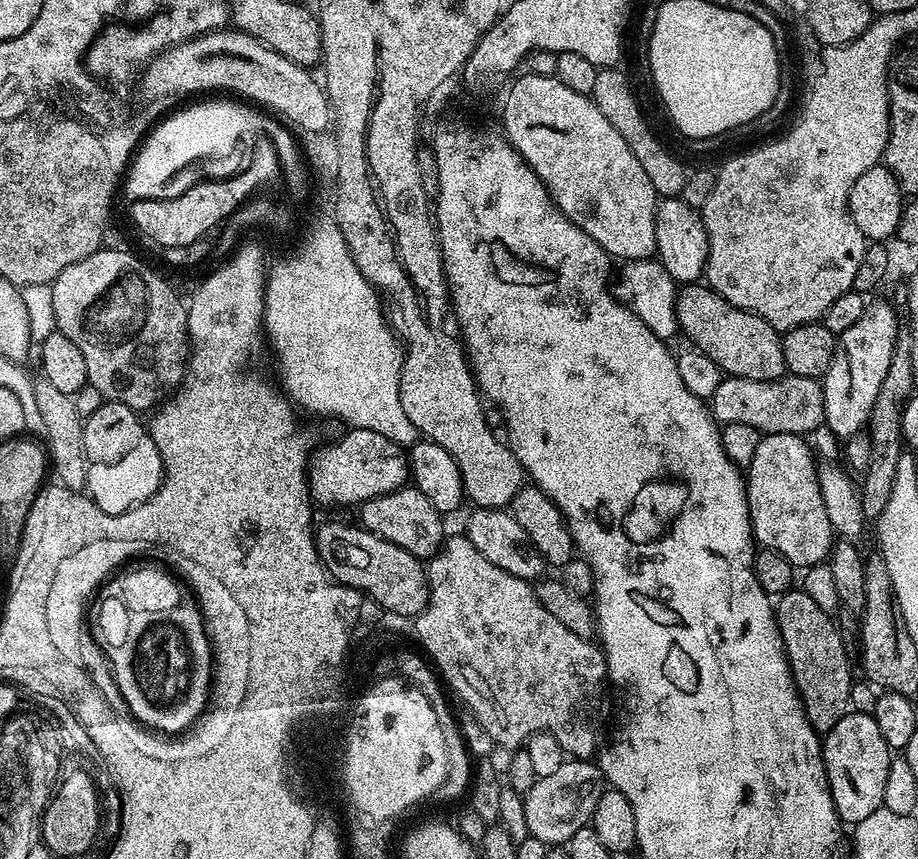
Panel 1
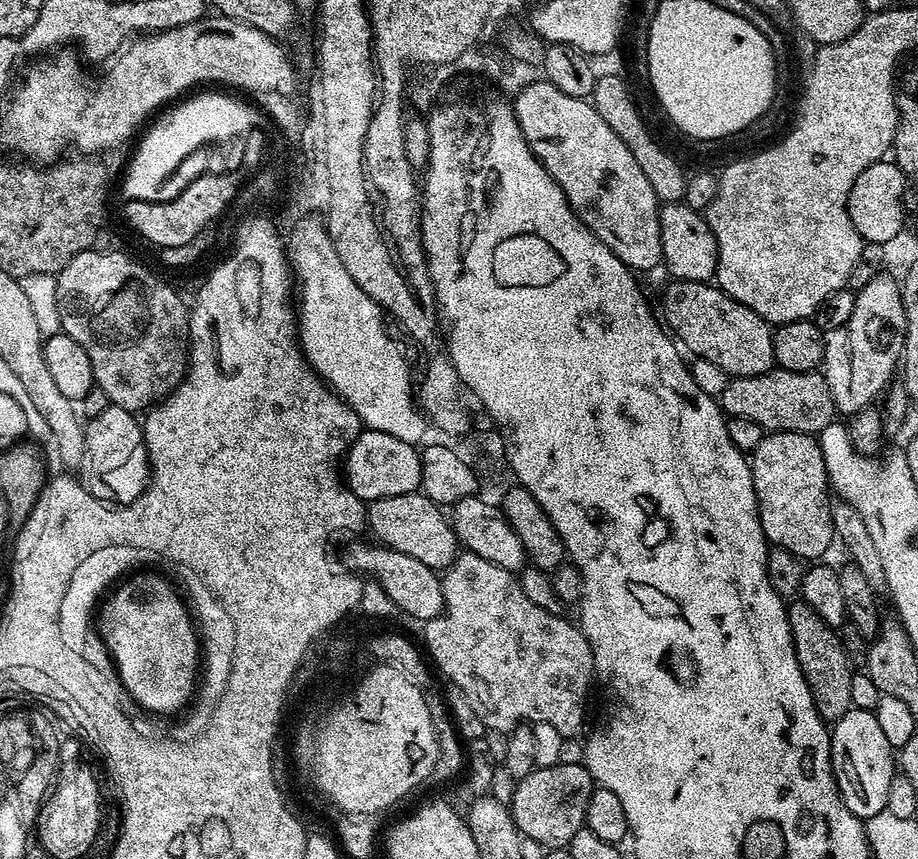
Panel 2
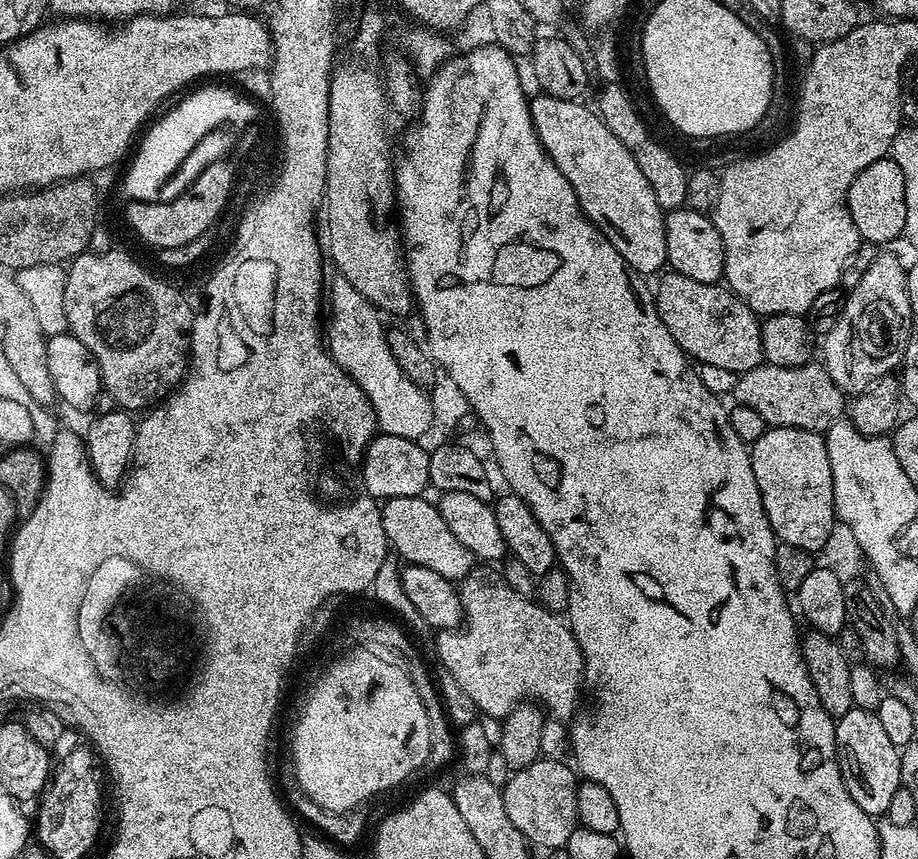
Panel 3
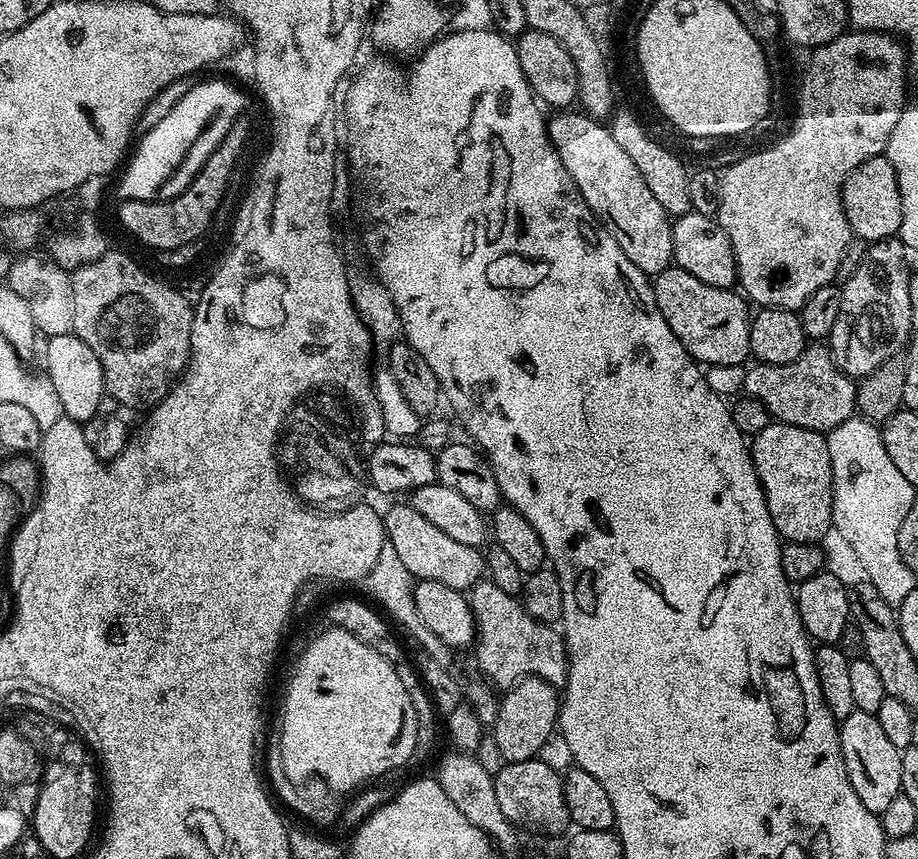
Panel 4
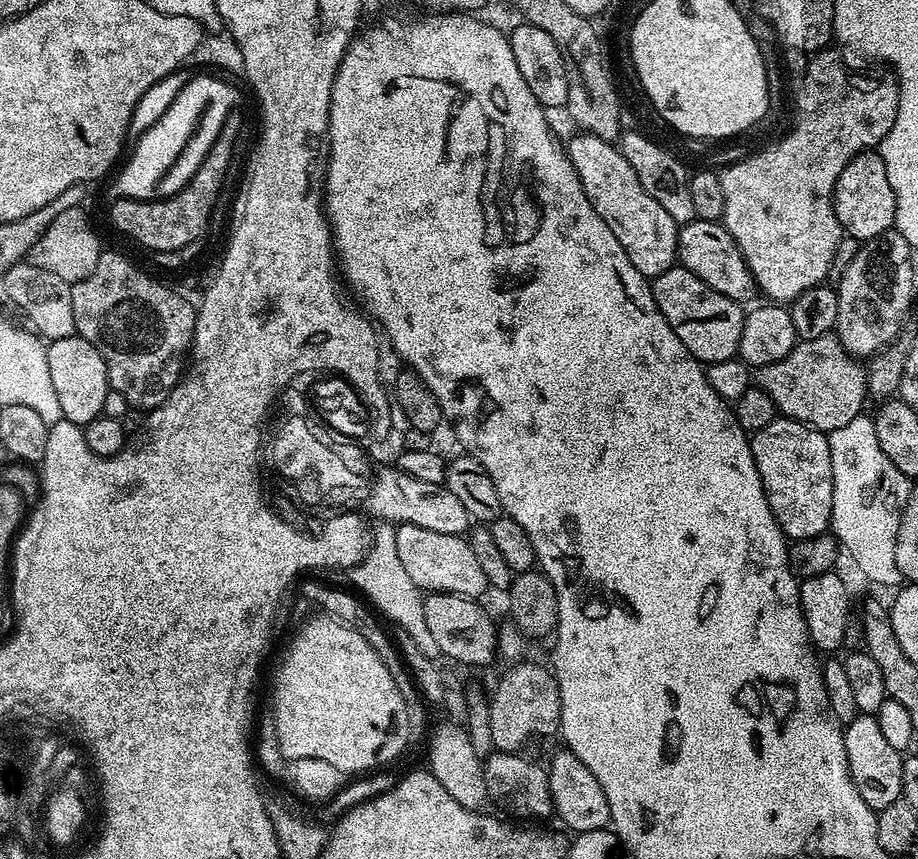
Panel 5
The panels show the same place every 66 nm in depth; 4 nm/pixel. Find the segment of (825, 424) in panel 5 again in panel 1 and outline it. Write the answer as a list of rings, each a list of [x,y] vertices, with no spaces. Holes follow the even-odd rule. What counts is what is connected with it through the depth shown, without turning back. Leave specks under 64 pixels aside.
[[[785,374],[777,380],[755,380],[728,376],[714,390],[710,411],[717,425],[742,422],[754,426],[761,434],[794,434],[804,436],[824,424],[824,390],[820,380]]]

